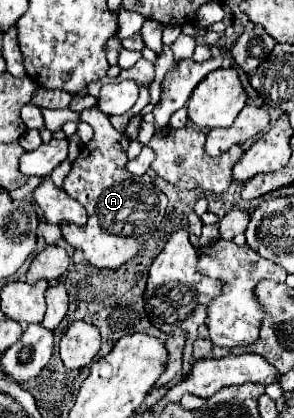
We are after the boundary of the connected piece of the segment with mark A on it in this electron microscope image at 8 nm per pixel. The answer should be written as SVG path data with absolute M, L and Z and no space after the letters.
M87 108L81 112L81 120L93 126L95 140L81 148L81 156L77 162L73 162L63 188L71 198L83 204L89 220L85 226L63 224L61 230L63 238L73 248L81 250L85 258L93 262L93 266L115 270L127 264L139 252L139 246L143 246L143 242L155 234L159 222L165 216L167 196L155 184L143 182L139 176L133 176L125 170L125 164L129 162L129 140L125 138L123 146L125 134L113 128L107 114L101 114L97 108Z

